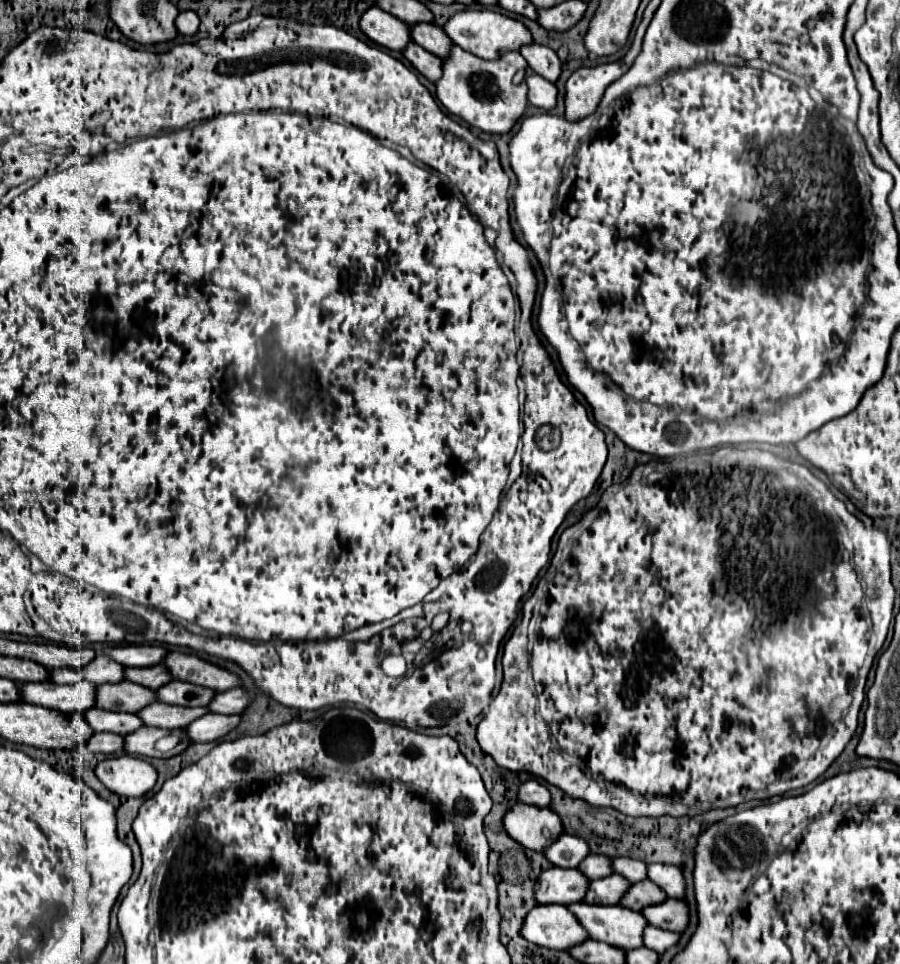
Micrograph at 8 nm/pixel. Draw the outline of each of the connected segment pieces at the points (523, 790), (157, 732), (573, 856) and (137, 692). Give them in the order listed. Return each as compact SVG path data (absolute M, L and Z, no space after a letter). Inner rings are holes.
M529 780L529 782L523 782L523 786L519 788L519 800L523 804L531 804L531 806L537 806L537 808L549 808L551 794L539 782Z
M143 726L143 730L137 730L135 734L127 734L127 750L125 750L125 752L131 754L131 756L171 758L171 756L181 754L181 752L191 744L189 736L185 734L183 742L181 742L177 748L173 748L173 750L169 750L169 752L159 752L159 750L155 748L155 744L157 744L159 738L163 738L163 736L167 736L167 734L171 734L171 730L161 730L161 728L149 728L149 726Z
M563 834L557 842L553 842L545 850L547 860L559 868L577 868L587 854L589 854L589 844L583 838L571 834Z
M123 680L119 684L103 684L97 690L97 706L111 712L139 712L157 702L157 692L141 684Z

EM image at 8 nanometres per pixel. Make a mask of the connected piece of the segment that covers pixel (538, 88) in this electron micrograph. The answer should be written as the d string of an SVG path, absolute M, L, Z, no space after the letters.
M533 74L527 78L529 86L529 102L543 110L553 110L557 106L557 86L549 80L541 78L539 74Z

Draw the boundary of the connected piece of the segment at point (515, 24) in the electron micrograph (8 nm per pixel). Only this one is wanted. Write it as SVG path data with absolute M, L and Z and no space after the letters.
M463 10L457 12L449 22L445 24L447 36L461 46L465 52L471 52L483 60L499 60L507 52L519 52L523 46L533 44L531 32L519 22L505 14L493 12L493 10Z

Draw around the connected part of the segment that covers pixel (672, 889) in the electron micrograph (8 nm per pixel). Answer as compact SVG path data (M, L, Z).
M649 864L647 872L649 872L649 878L667 892L669 898L677 898L677 900L685 898L685 878L679 866Z

